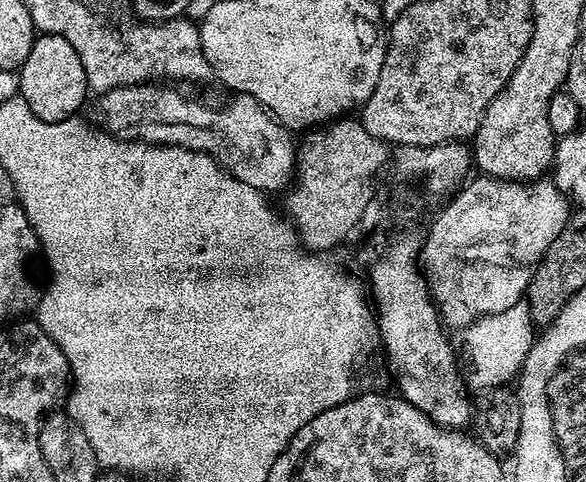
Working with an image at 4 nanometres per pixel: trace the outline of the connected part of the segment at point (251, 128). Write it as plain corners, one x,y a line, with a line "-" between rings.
146,83
119,87
102,93
99,97
102,121
100,124
114,137
122,137
125,141
147,141
150,145
178,145
184,149
205,153
208,157
214,157
232,177
269,195
273,195
276,189
284,190
294,180
298,151
294,134
255,98
246,93
237,93
222,105
204,105
201,101
189,101
188,95
180,93
177,89
180,88
169,83

